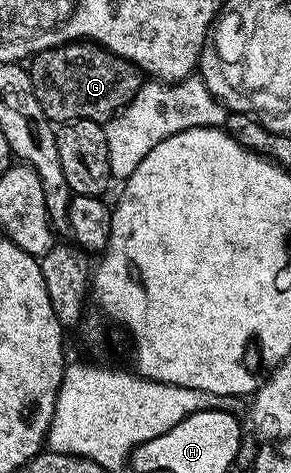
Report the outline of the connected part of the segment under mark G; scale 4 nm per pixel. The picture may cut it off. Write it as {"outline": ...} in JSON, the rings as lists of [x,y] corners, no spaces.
{"outline":[[[81,40],[55,46],[35,55],[30,62],[32,83],[42,112],[56,124],[85,118],[104,124],[134,97],[142,85],[141,71],[133,62],[111,54],[105,46]]]}

